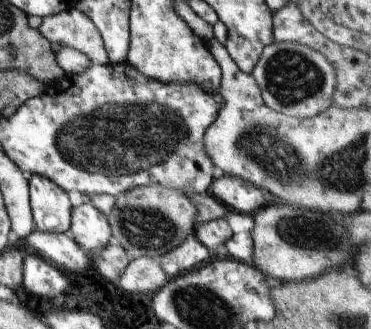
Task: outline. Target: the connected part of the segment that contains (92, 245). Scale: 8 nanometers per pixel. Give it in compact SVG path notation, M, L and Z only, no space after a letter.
M85 200L72 208L70 229L75 236L73 241L89 258L95 258L112 236L108 218Z

